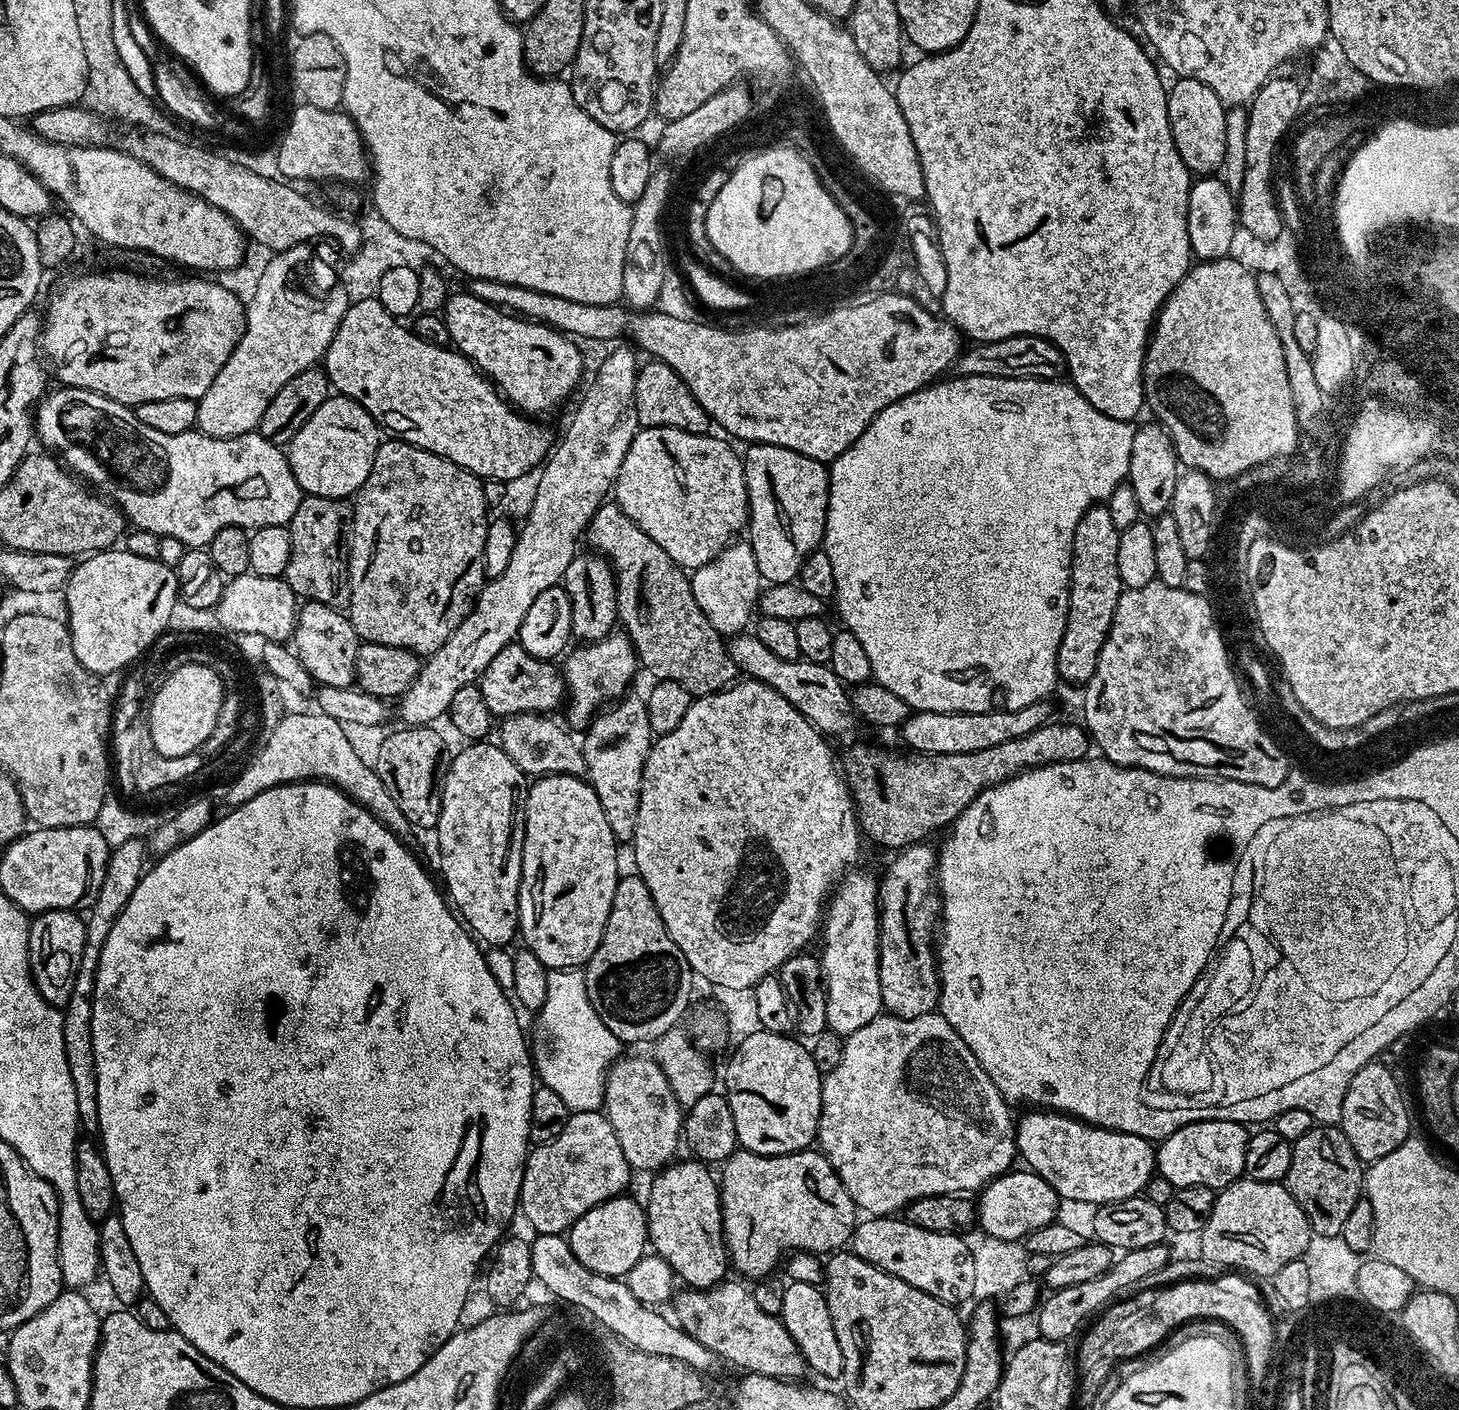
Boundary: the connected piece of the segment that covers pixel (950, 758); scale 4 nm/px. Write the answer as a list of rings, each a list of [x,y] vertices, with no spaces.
[[[1051,722],[1042,726],[1040,729],[1034,730],[1033,733],[1026,734],[1025,737],[1014,738],[1013,741],[1003,742],[1002,745],[993,746],[986,750],[978,750],[977,753],[960,753],[960,754],[938,754],[937,756],[906,754],[903,756],[900,752],[887,752],[884,748],[871,748],[868,744],[856,744],[848,753],[845,754],[844,760],[842,756],[842,772],[848,782],[848,791],[852,794],[852,803],[856,806],[856,816],[860,820],[860,830],[865,837],[868,836],[876,844],[881,844],[884,848],[894,848],[893,850],[901,850],[910,847],[912,844],[923,844],[929,838],[931,832],[947,829],[962,814],[962,810],[966,810],[966,806],[970,806],[970,802],[974,802],[974,798],[978,798],[978,794],[982,794],[984,789],[992,788],[996,784],[1001,784],[1010,779],[1010,777],[1021,772],[1028,771],[1029,768],[1041,768],[1047,764],[1065,764],[1066,762],[1074,762],[1075,760],[1083,760],[1089,755],[1090,737],[1079,723],[1076,724],[1058,724],[1059,722]]]

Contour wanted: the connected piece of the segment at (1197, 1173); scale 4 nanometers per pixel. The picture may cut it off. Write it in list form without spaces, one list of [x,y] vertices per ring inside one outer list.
[[[1199,1120],[1174,1130],[1156,1148],[1156,1172],[1170,1182],[1173,1189],[1206,1186],[1221,1189],[1244,1176],[1246,1146],[1250,1132],[1233,1120]]]

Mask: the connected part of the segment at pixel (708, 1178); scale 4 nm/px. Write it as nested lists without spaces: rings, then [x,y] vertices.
[[[695,1158],[687,1159],[677,1159],[651,1177],[653,1178],[652,1185],[648,1188],[648,1200],[646,1199],[648,1244],[655,1255],[661,1256],[670,1265],[679,1279],[681,1276],[688,1283],[685,1285],[689,1289],[715,1288],[730,1272],[728,1247],[724,1241],[722,1210],[720,1209],[720,1185],[714,1172],[712,1176],[713,1169],[707,1163],[701,1163]]]

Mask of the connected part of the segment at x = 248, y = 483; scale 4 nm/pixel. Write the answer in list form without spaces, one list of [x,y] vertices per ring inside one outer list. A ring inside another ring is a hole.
[[[60,386],[57,389],[57,392],[55,390],[49,391],[35,409],[35,439],[39,443],[41,440],[45,444],[41,445],[49,453],[59,457],[69,472],[75,474],[81,481],[91,485],[99,495],[111,500],[124,513],[129,525],[141,528],[147,532],[152,532],[159,537],[169,536],[170,538],[178,538],[178,542],[182,542],[191,549],[204,548],[214,538],[214,534],[218,534],[218,530],[222,530],[223,528],[255,530],[257,528],[265,528],[265,526],[278,526],[279,524],[286,526],[294,518],[294,510],[298,510],[302,493],[288,465],[285,449],[281,445],[271,444],[266,438],[262,438],[259,431],[253,430],[241,436],[235,436],[234,438],[214,438],[199,430],[183,432],[182,434],[162,434],[159,430],[153,430],[151,426],[146,426],[144,423],[138,422],[135,411],[129,405],[119,404],[110,398],[106,398],[102,394],[91,392],[90,390],[70,388],[67,386]]]

